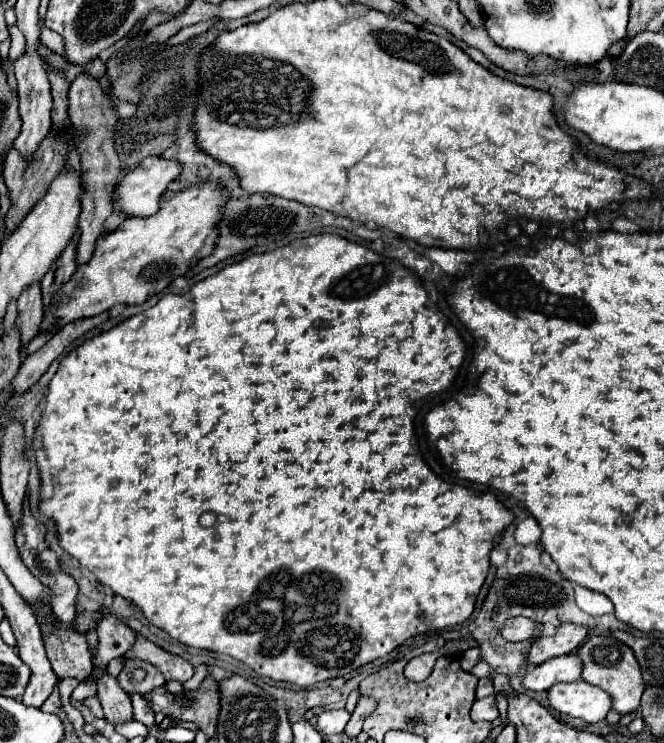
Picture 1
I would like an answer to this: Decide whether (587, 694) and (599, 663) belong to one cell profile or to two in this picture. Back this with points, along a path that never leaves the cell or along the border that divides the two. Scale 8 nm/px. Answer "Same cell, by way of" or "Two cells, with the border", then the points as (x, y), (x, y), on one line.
Two cells, with the border (581, 678), (586, 683), (595, 685), (610, 694), (611, 709)

